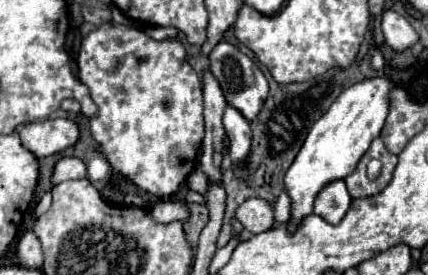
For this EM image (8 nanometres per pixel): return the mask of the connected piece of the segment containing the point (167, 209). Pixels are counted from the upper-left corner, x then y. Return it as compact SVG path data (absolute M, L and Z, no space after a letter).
M161 201L161 203L157 203L153 207L151 215L159 223L169 223L169 221L183 221L183 219L187 219L189 211L187 211L185 203L181 203L181 201Z

